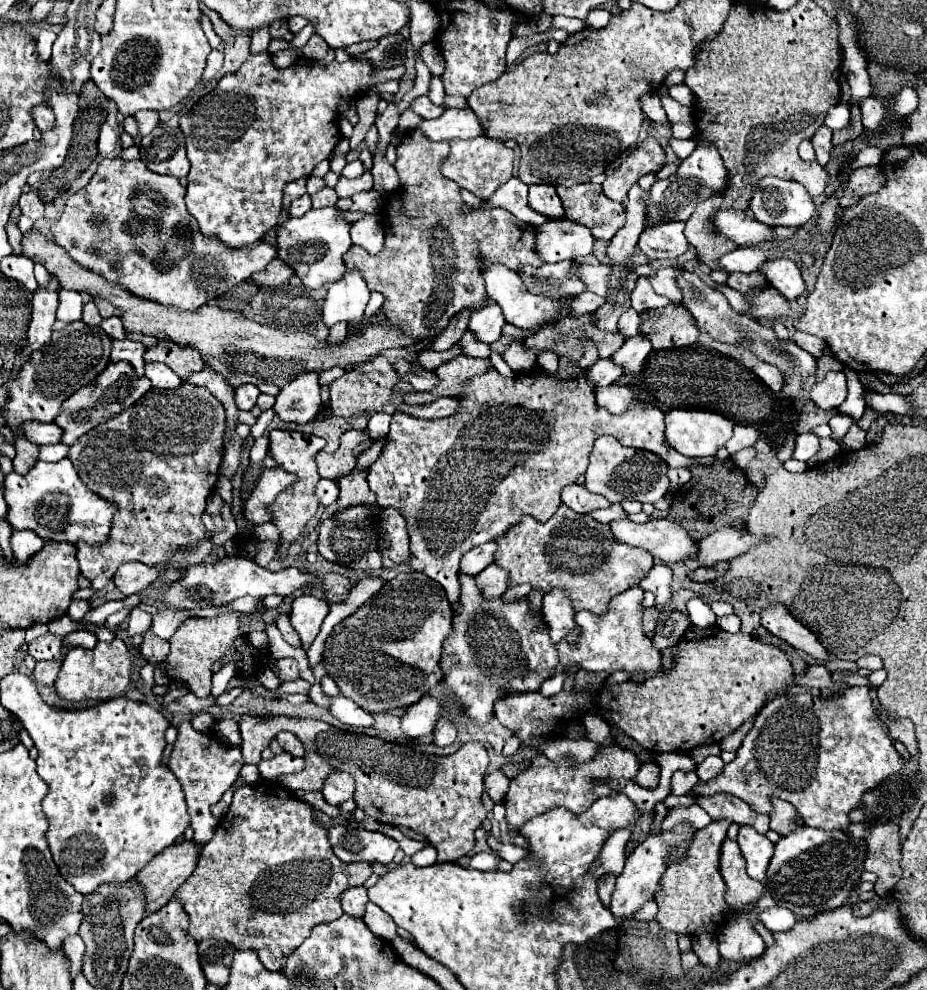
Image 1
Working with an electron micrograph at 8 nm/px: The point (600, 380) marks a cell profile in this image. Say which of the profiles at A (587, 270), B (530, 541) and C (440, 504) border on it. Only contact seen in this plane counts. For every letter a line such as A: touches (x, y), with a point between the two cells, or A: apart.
A: apart
B: apart
C: touches (587, 373)

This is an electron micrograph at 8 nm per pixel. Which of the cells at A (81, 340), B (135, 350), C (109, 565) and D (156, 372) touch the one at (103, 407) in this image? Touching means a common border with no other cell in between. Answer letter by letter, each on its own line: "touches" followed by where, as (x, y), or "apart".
A: touches (79, 389)
B: touches (130, 365)
C: touches (111, 417)
D: touches (148, 380)

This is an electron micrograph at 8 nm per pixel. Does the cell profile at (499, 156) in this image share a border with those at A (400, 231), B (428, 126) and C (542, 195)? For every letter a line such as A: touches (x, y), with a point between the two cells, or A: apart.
A: touches (440, 170)
B: touches (466, 138)
C: apart

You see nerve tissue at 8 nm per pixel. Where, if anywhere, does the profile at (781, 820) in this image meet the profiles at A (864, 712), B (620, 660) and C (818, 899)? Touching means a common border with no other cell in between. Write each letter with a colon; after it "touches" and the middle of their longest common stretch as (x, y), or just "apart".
A: touches (789, 804)
B: apart
C: touches (793, 829)

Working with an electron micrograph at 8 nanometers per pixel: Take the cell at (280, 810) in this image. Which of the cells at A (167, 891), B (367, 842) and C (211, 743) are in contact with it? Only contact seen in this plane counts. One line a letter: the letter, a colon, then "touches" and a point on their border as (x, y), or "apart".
A: touches (191, 873)
B: touches (336, 854)
C: touches (213, 835)

